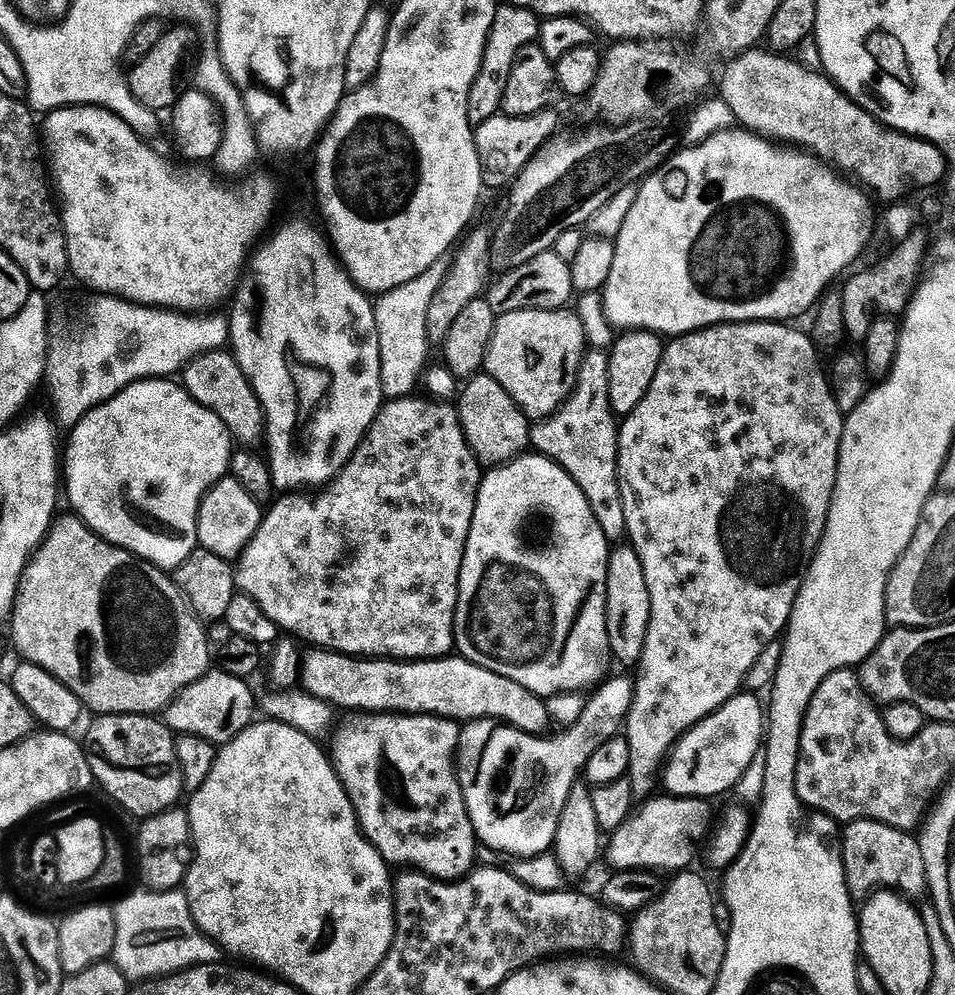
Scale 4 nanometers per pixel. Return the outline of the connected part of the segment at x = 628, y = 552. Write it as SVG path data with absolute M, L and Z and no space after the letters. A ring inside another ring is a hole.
M616 546L611 549L608 558L608 589L606 590L606 634L608 635L608 647L611 655L616 656L624 664L632 664L632 666L639 665L642 654L646 650L646 634L648 633L648 627L650 626L650 590L646 590L646 574L642 570L642 562L638 558L638 554L631 546L625 546L625 548L618 548L622 546Z

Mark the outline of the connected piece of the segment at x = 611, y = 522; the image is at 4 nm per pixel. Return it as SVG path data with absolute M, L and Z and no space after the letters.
M585 351L575 390L554 415L531 425L530 444L539 455L562 466L562 470L574 478L578 490L586 494L586 502L590 502L590 510L594 510L594 518L598 518L598 526L602 526L608 541L621 541L628 527L618 474L620 430L618 417L610 406L610 362L607 351Z

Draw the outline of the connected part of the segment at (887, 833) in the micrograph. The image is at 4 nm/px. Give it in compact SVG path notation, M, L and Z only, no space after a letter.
M855 820L843 829L844 873L853 901L863 901L881 890L899 892L908 898L928 892L926 862L922 858L919 839L912 835L911 831L891 828L877 820Z

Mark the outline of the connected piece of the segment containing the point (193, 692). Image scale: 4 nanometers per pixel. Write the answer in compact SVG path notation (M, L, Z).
M210 670L177 696L166 710L166 723L173 733L194 734L217 746L228 744L254 723L255 716L252 715L257 715L258 700L255 695L252 697L252 686L249 681L239 680L219 670Z

